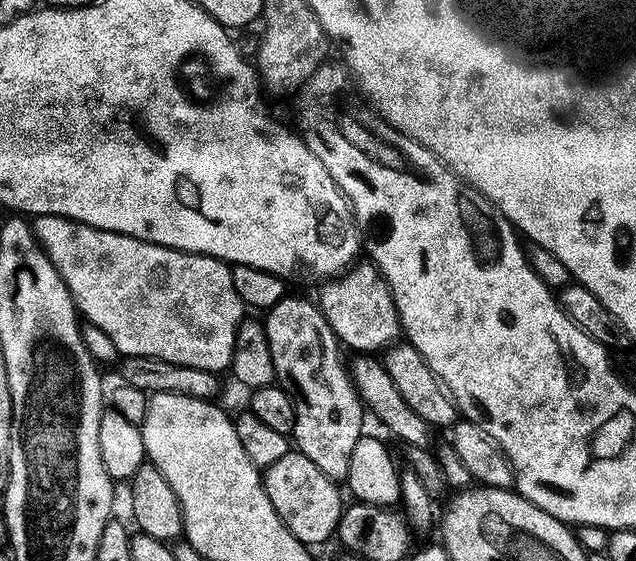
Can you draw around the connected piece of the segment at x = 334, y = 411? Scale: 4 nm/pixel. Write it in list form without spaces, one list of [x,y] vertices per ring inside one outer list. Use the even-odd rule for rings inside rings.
[[[355,392],[349,393],[316,393],[313,397],[304,397],[295,402],[296,432],[295,448],[322,475],[337,483],[347,482],[350,475],[350,459],[354,459],[354,447],[358,447],[360,438],[365,436],[364,413],[366,406]]]

